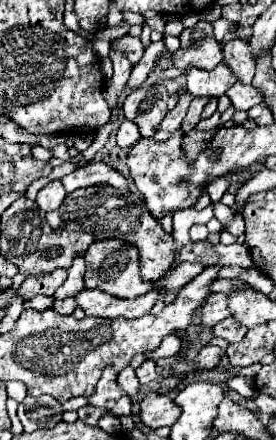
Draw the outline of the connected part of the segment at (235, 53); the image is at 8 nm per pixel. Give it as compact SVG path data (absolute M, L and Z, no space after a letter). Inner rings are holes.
M230 41L224 45L224 63L232 67L234 75L242 83L252 83L256 61L252 57L250 45L246 41Z

